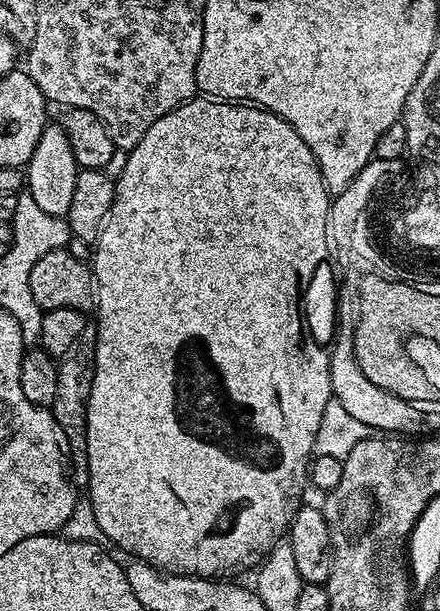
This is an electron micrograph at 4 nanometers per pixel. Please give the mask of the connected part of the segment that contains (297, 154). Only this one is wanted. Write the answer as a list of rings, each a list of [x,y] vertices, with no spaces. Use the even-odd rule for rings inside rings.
[[[193,99],[184,105],[179,105],[174,111],[162,115],[146,135],[127,154],[124,161],[124,170],[120,177],[115,178],[116,194],[114,203],[108,212],[108,219],[100,230],[99,237],[94,242],[94,256],[90,261],[93,277],[96,278],[96,303],[94,306],[94,322],[97,327],[96,358],[93,365],[92,390],[88,397],[88,430],[86,431],[86,450],[89,452],[89,477],[86,484],[87,500],[92,503],[92,510],[98,519],[98,527],[102,527],[105,538],[114,541],[118,546],[132,553],[133,558],[145,561],[155,569],[162,569],[166,573],[177,573],[187,577],[207,577],[209,579],[232,579],[235,573],[244,573],[255,570],[260,562],[267,557],[279,541],[285,540],[287,531],[292,526],[294,515],[302,508],[300,501],[304,497],[304,488],[310,485],[310,462],[314,456],[315,435],[318,433],[322,413],[329,400],[333,398],[330,387],[330,363],[324,365],[326,349],[320,353],[312,341],[308,341],[309,332],[304,332],[304,321],[300,321],[300,289],[304,289],[304,281],[312,274],[312,265],[324,257],[324,244],[329,242],[326,235],[328,226],[328,211],[330,208],[330,194],[328,188],[322,183],[322,175],[310,147],[281,117],[268,112],[267,109],[253,107],[248,103],[229,103],[219,99]],[[288,161],[288,169],[280,165]]]

